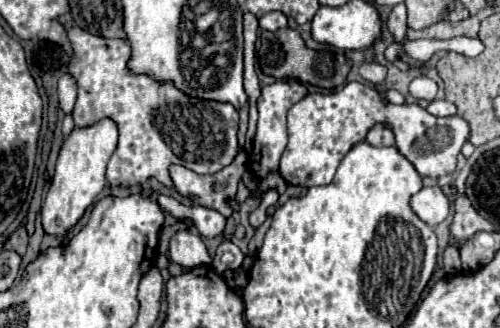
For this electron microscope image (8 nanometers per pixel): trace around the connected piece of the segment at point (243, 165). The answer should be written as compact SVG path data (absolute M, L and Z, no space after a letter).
M241 149L234 162L216 174L196 174L184 166L170 166L170 178L178 194L188 196L196 206L212 208L228 218L234 212L230 200L236 198L240 178L247 168L248 154Z

